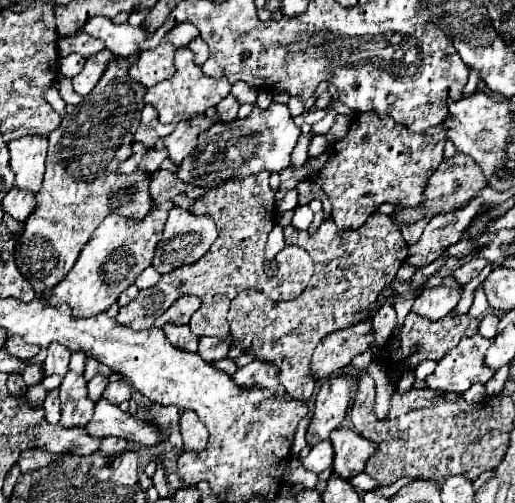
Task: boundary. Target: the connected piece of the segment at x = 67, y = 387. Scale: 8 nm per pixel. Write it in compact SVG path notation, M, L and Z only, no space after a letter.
M74 351L70 359L70 369L60 385L60 401L62 401L62 427L84 427L92 419L94 403L88 399L86 381L84 381L84 363L86 355L82 351Z

